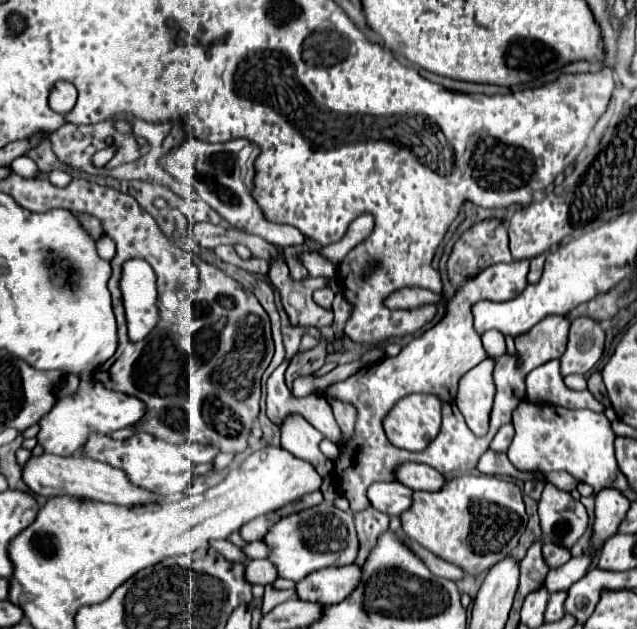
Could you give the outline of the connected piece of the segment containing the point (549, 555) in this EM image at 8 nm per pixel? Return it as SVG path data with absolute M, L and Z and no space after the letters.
M544 544L542 554L544 554L544 560L548 562L550 568L558 568L572 558L570 550L566 550L564 546L554 546L554 544Z

